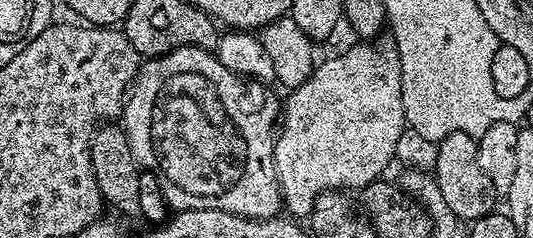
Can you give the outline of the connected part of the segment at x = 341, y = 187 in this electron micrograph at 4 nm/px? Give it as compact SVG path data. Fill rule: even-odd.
M382 37L377 41L358 41L355 47L347 49L343 55L334 55L331 59L326 59L315 66L314 72L308 77L308 81L304 81L304 85L293 88L289 92L290 95L284 99L284 106L280 111L280 126L276 131L274 141L274 160L276 161L276 177L278 178L278 188L282 190L283 208L291 216L309 217L312 209L316 205L318 196L326 191L349 192L349 187L361 189L367 187L368 184L383 178L382 170L396 159L396 141L400 141L403 131L407 130L407 123L404 113L404 103L401 100L401 65L398 60L398 50L395 44L389 38Z

